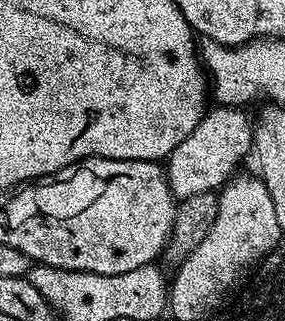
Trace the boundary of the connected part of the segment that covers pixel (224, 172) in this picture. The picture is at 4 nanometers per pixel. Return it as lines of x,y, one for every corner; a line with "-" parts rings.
218,106
210,108
203,113
202,123
195,128
186,139
170,153
164,169
166,178
170,181
170,190
175,199
181,200
188,196
196,196
199,192
218,192
222,187
234,177
238,166
245,158
249,159
254,145
254,125
251,115
246,115
247,111
233,106

